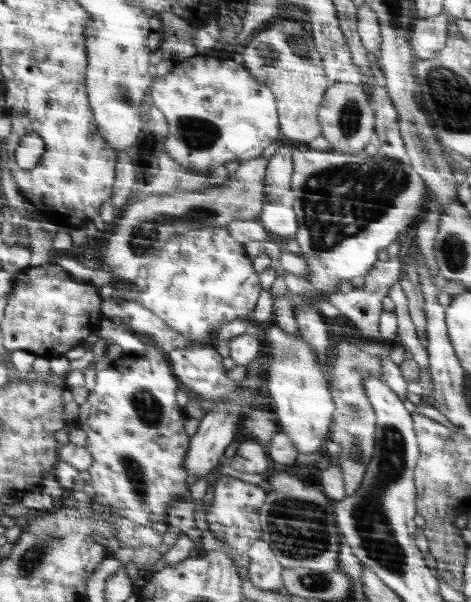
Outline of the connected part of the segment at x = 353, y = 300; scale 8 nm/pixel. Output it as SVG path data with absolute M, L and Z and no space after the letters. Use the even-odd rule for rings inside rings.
M401 256L389 258L387 261L377 261L376 267L365 276L363 287L353 288L347 293L337 291L323 295L323 300L329 301L329 303L339 309L351 324L352 329L358 332L358 335L372 341L380 342L382 337L379 333L379 325L380 315L383 311L381 301L388 295L390 287L398 283L399 277L401 277L401 271L403 271L403 260L401 260Z

